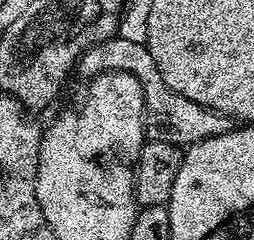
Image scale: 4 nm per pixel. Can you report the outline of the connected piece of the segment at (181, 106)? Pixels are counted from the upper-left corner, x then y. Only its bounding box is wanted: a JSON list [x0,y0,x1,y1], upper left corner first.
[79,36,234,148]

